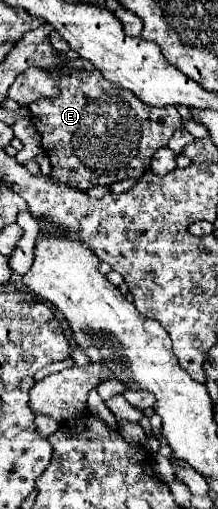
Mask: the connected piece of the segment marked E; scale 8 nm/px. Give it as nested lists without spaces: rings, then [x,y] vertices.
[[[55,67],[47,71],[59,83],[61,95],[55,99],[41,97],[29,105],[29,111],[37,131],[43,137],[41,139],[43,151],[51,159],[51,177],[59,179],[61,183],[69,183],[71,187],[77,189],[89,189],[95,185],[111,185],[127,177],[141,177],[143,173],[147,173],[155,151],[165,147],[171,135],[183,127],[181,115],[173,105],[149,107],[141,99],[137,99],[131,91],[125,91],[123,87],[105,81],[105,77],[97,69],[83,71],[71,67]]]

